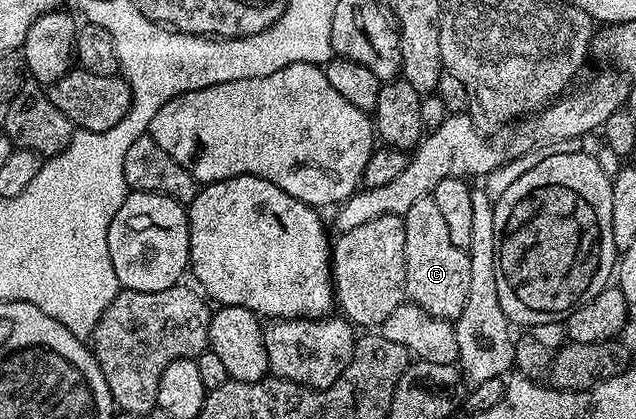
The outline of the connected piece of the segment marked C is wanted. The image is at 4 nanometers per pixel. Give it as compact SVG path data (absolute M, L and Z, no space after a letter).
M432 195L419 198L411 210L404 214L405 222L405 294L412 303L425 309L430 316L438 316L440 320L456 321L468 298L468 287L471 284L471 262L468 251L455 242L451 242L451 234L441 211L435 207Z

